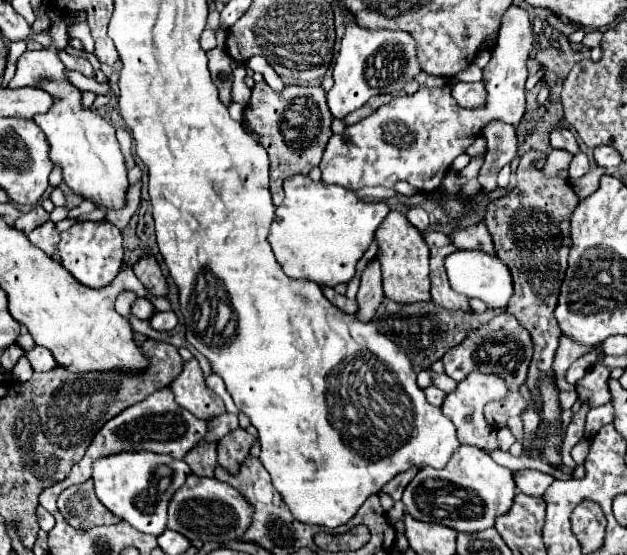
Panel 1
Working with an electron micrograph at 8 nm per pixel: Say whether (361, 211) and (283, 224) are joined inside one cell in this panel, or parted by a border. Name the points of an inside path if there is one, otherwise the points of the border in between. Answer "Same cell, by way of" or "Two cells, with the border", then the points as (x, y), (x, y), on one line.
Same cell, by way of (288, 227)

